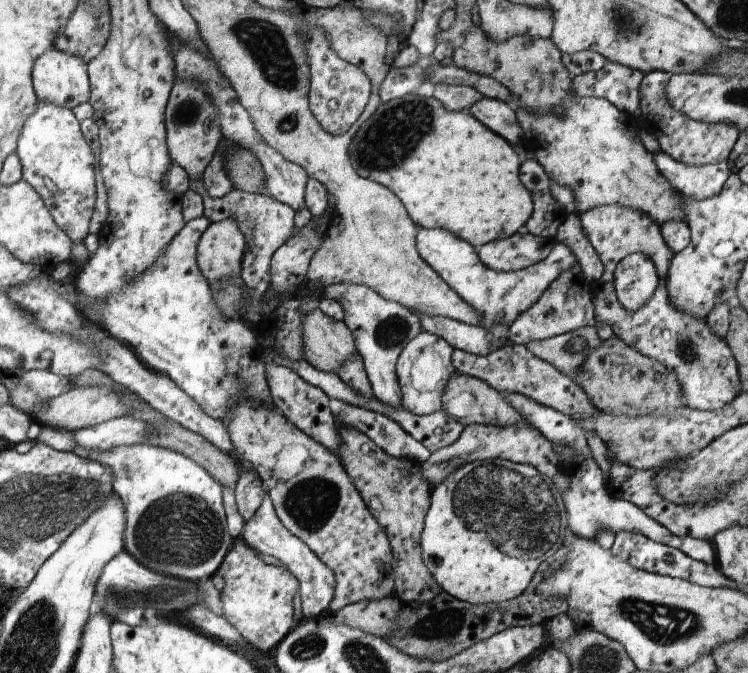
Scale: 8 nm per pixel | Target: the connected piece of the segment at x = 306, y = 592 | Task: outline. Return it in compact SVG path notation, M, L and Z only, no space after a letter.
M265 492L263 501L254 516L245 522L244 534L241 539L256 553L262 552L262 554L278 558L299 579L304 619L330 614L331 602L335 597L335 573L319 559L303 539L293 535L283 525L283 521L279 518L275 505L267 492Z

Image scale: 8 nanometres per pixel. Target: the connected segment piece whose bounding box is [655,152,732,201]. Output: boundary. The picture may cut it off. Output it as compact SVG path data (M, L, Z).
M664 152L656 154L658 169L684 197L697 201L718 194L732 174L727 160L716 164L688 166L676 162Z

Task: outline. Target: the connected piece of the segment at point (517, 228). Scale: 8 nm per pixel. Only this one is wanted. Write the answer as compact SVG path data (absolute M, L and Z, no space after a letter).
M408 94L381 102L378 116L372 114L354 135L349 146L349 159L362 178L372 179L388 186L390 190L396 190L396 194L404 198L404 206L408 206L407 213L418 227L446 228L477 250L489 242L510 238L514 233L523 231L526 221L534 212L531 191L522 181L518 182L522 157L514 152L514 146L484 126L469 111L449 111L434 96Z

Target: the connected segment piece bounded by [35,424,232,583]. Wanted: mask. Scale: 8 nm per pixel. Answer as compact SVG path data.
M40 425L35 442L52 447L60 453L70 453L111 468L113 492L119 496L127 512L126 550L140 563L160 574L175 576L190 582L210 578L228 554L232 535L226 528L226 506L223 486L195 460L178 451L144 443L117 446L106 450L84 448L74 444L74 432L63 428Z

